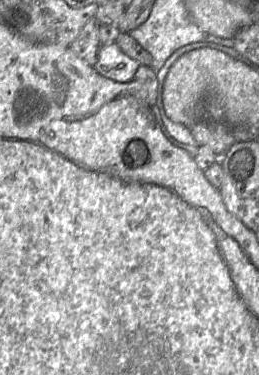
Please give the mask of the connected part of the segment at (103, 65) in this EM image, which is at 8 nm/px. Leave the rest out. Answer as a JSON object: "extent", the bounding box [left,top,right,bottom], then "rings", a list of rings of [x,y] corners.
{"extent":[94,42,141,83],"rings":[[[114,42],[101,45],[94,69],[102,76],[113,81],[126,83],[134,80],[141,64],[128,57]]]}

